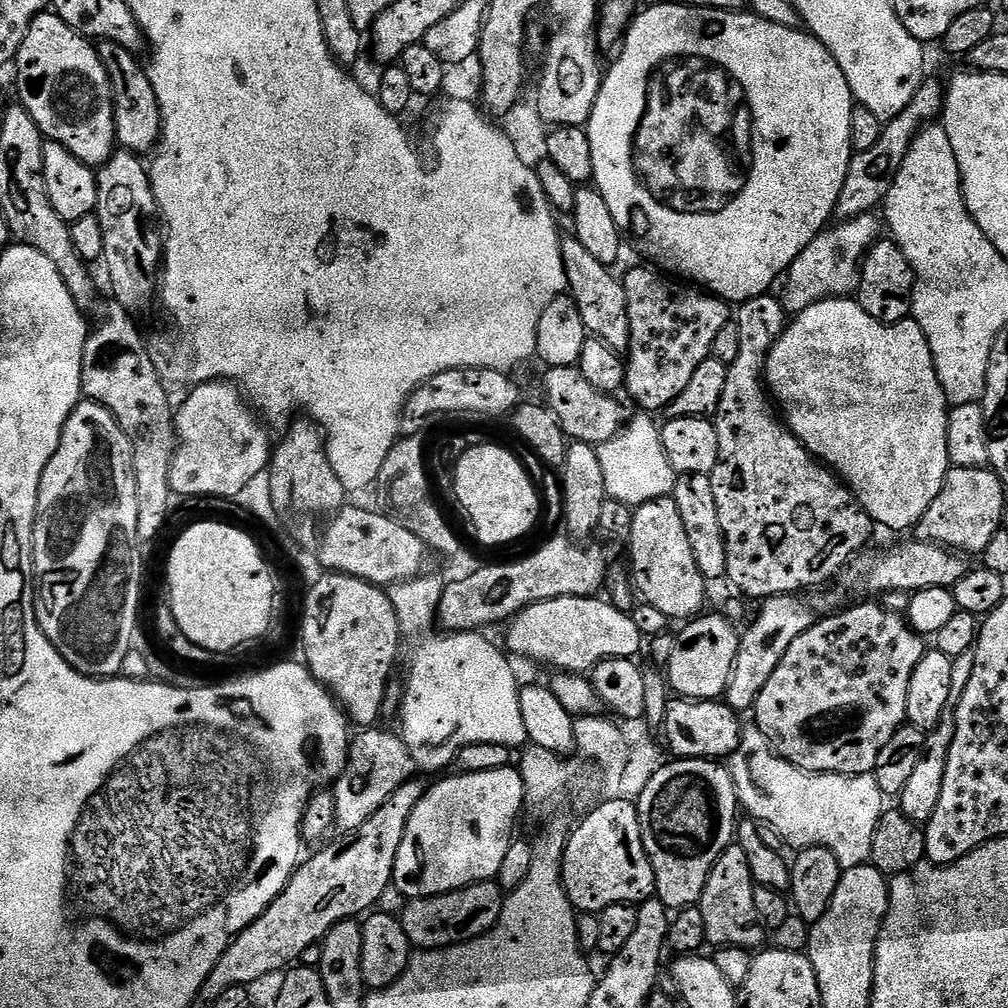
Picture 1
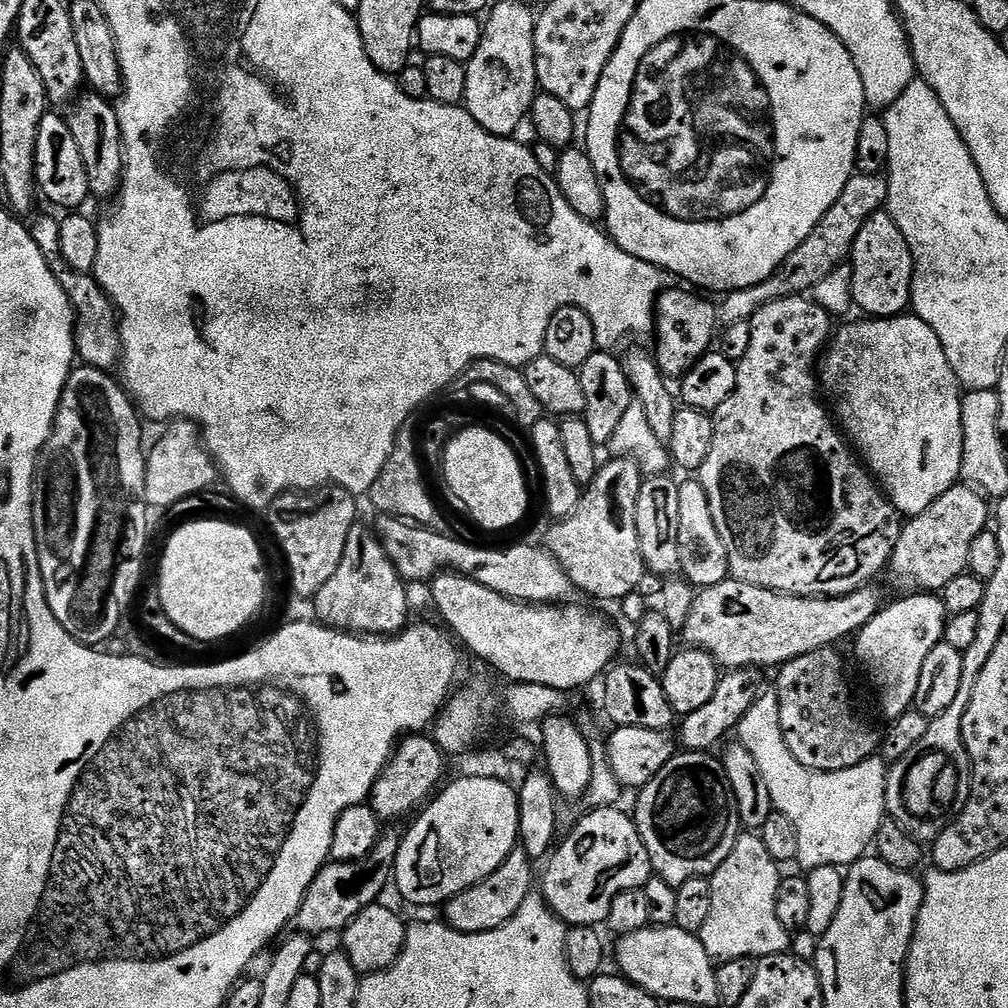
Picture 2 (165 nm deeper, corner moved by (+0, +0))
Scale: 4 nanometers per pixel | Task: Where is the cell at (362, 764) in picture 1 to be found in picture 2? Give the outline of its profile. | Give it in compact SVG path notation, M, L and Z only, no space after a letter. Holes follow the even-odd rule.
M424 734L405 735L397 743L388 764L380 771L370 795L370 808L381 821L411 817L441 787L444 770L446 774L446 756L433 739L428 737L427 740L426 737Z

